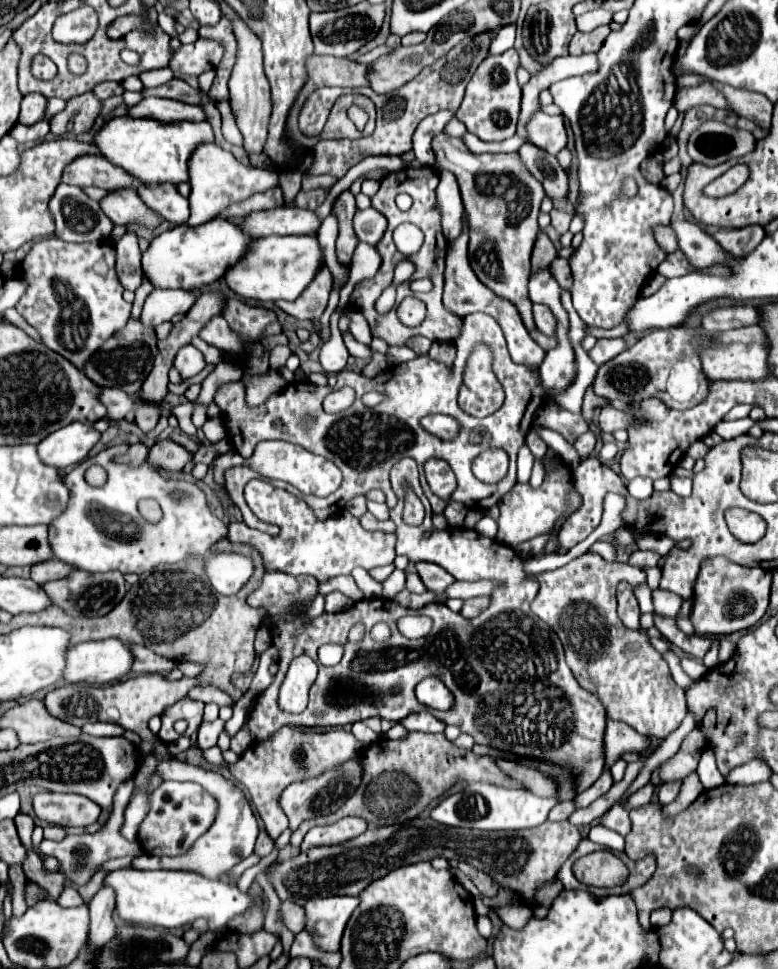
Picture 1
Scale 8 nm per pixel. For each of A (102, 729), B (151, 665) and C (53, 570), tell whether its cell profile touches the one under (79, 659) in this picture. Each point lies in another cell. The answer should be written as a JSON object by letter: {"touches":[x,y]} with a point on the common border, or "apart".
{"A":"apart","B":{"touches":[133,659]},"C":"apart"}

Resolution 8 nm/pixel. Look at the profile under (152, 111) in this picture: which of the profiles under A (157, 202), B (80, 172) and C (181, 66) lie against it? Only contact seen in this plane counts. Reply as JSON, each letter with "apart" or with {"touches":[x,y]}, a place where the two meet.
{"A":"apart","B":"apart","C":"apart"}

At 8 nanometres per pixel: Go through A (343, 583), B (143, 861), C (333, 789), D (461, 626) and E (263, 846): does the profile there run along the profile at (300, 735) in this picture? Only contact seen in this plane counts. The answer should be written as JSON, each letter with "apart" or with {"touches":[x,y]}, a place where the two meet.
{"A":"apart","B":{"touches":[255,812]},"C":{"touches":[279,802]},"D":{"touches":[282,727]},"E":{"touches":[269,836]}}

